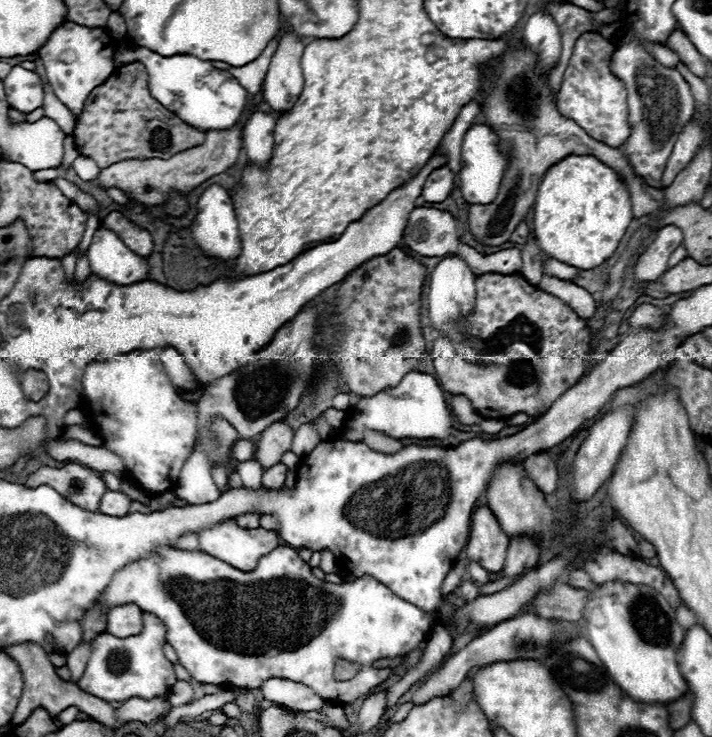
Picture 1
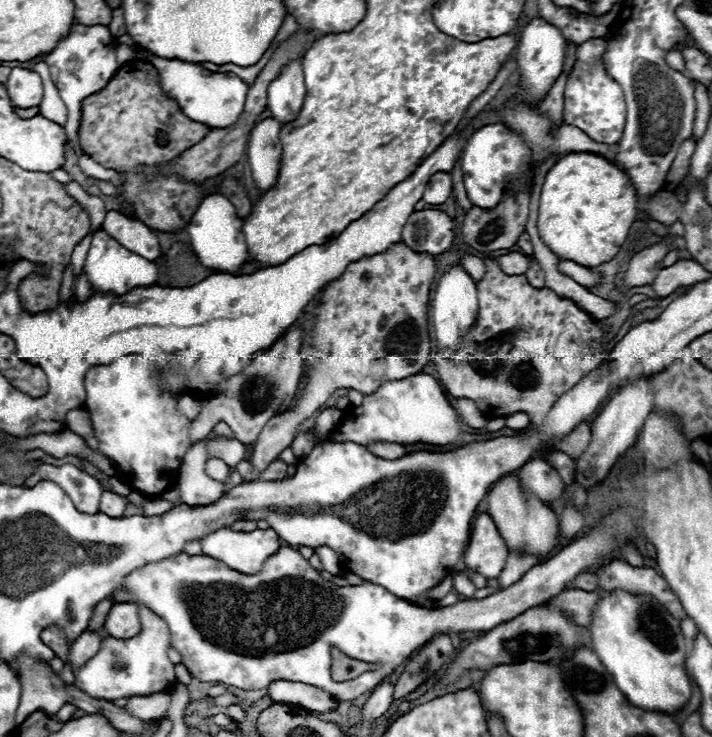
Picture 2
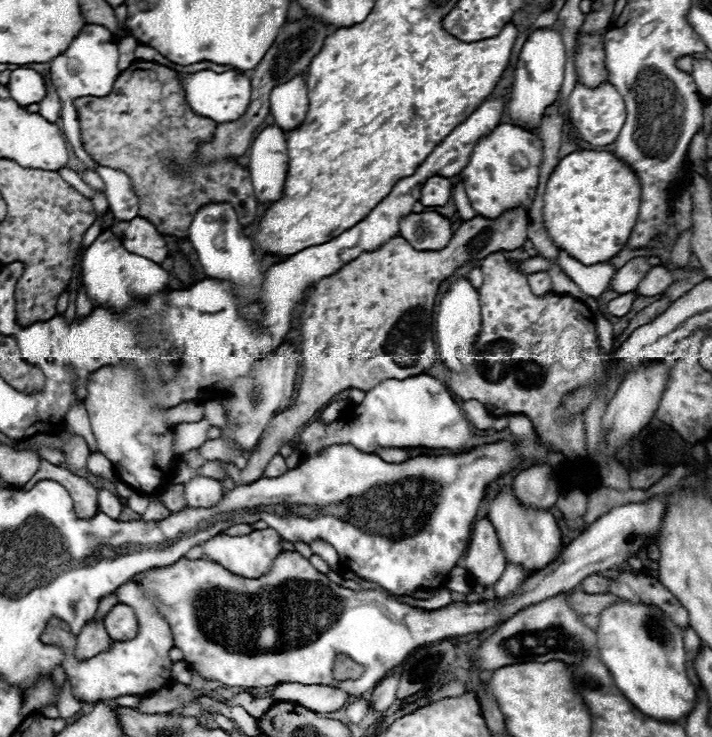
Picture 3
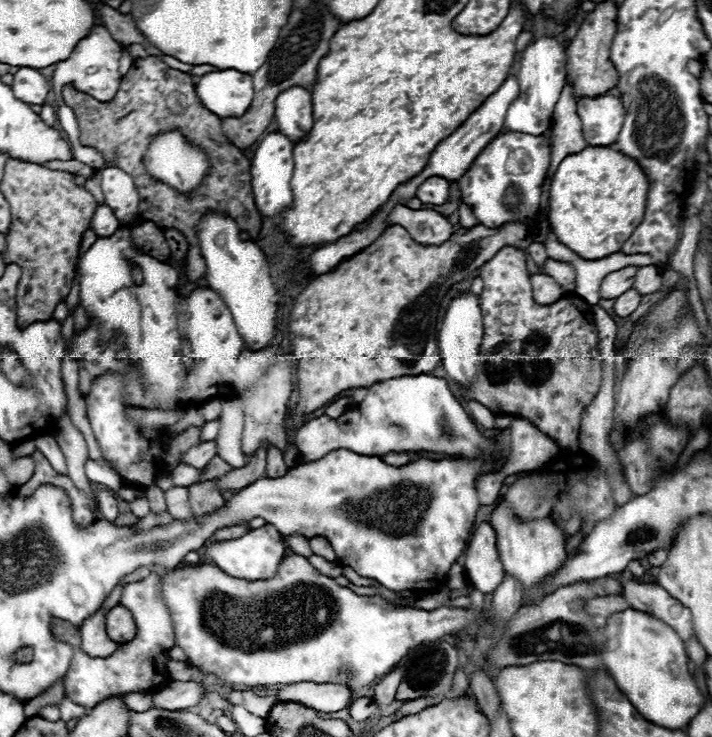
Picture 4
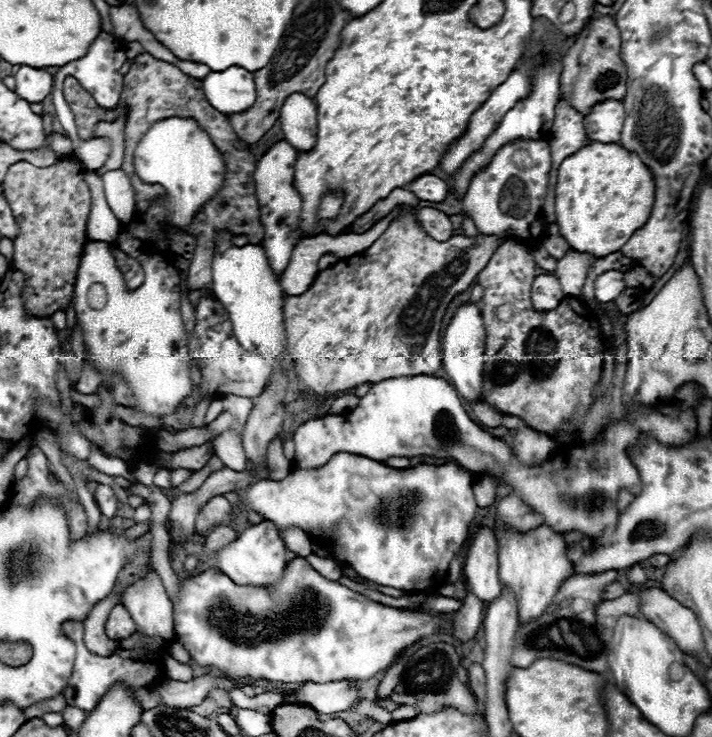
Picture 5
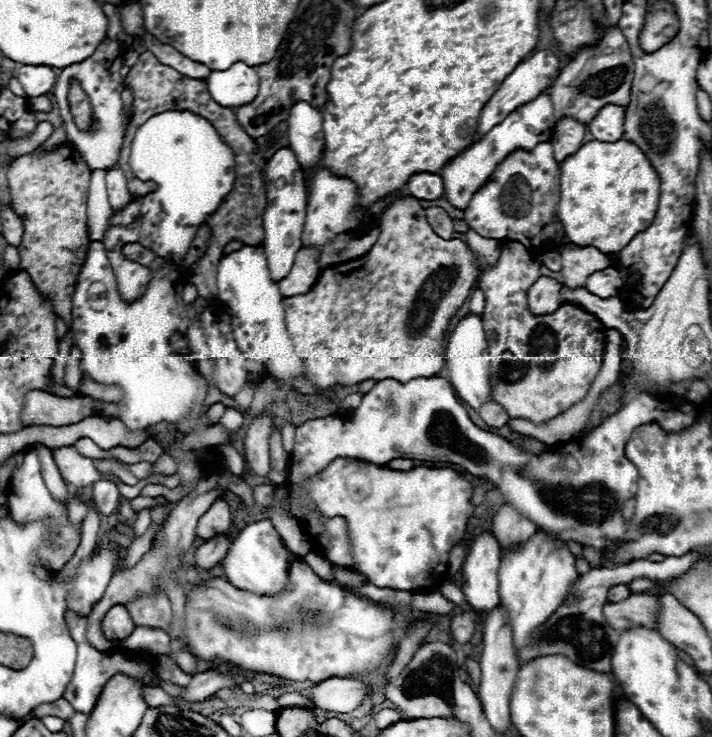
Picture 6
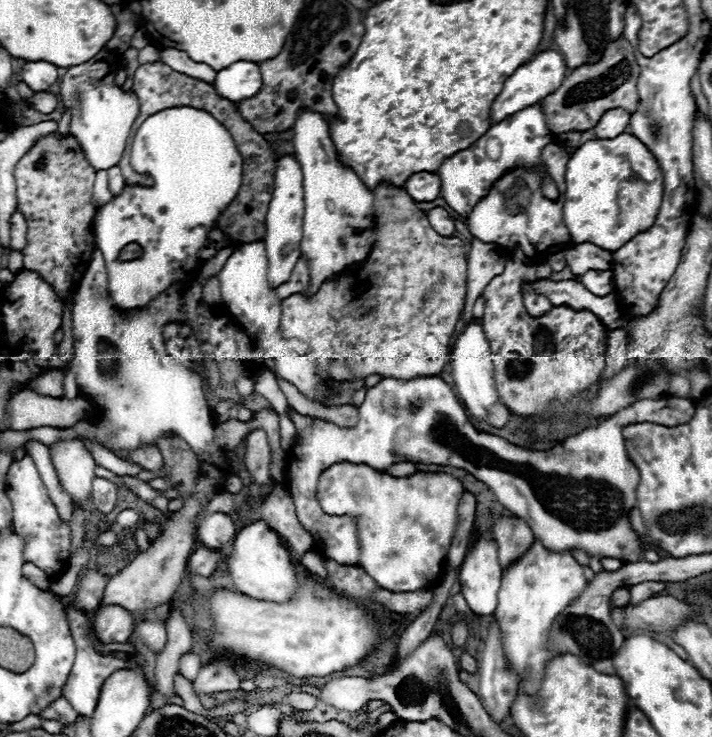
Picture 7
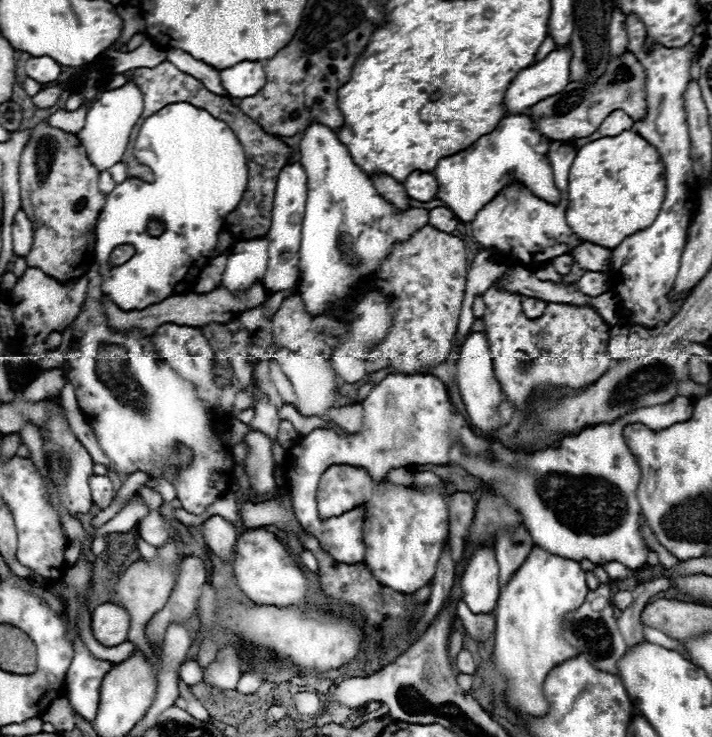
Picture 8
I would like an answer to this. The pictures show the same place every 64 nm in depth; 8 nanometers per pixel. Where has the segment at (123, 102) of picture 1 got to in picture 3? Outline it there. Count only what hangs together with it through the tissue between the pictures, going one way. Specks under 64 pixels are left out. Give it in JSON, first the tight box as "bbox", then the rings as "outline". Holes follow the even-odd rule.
{"bbox":[74,60,258,236],"outline":[[[134,60],[126,70],[120,72],[116,78],[112,92],[104,98],[98,96],[86,96],[78,98],[74,102],[78,110],[80,120],[80,132],[82,132],[82,146],[84,150],[100,164],[108,168],[122,170],[128,174],[132,182],[132,190],[138,196],[138,216],[152,222],[158,232],[172,234],[172,236],[188,236],[188,226],[194,218],[194,214],[208,202],[230,202],[232,208],[238,214],[238,220],[242,226],[248,226],[258,216],[258,206],[252,192],[250,174],[246,168],[240,168],[236,160],[220,162],[216,166],[208,166],[208,172],[192,172],[192,174],[174,174],[168,170],[168,160],[174,156],[176,160],[186,160],[200,142],[208,142],[214,136],[216,124],[208,118],[194,116],[188,108],[184,94],[178,86],[176,74],[168,70],[162,64],[146,62],[146,60]]]}

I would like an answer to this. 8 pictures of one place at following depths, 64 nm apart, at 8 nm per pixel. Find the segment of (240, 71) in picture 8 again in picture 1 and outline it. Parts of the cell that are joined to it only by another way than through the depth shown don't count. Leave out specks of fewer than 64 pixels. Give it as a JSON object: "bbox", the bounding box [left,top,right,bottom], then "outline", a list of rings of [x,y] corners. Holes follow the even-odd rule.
{"bbox":[112,44,248,132],"outline":[[[126,44],[124,50],[114,50],[112,62],[114,68],[122,66],[122,64],[130,64],[130,62],[140,62],[146,68],[148,74],[148,88],[150,94],[170,112],[174,112],[180,120],[184,120],[186,124],[190,124],[192,128],[198,128],[202,132],[210,132],[210,130],[228,130],[232,128],[238,120],[240,114],[246,106],[248,100],[248,92],[238,84],[236,78],[226,80],[220,88],[210,88],[208,84],[204,86],[196,86],[196,78],[198,76],[206,76],[212,66],[206,60],[198,60],[190,54],[174,54],[174,56],[160,56],[144,46],[134,46],[134,44]]]}

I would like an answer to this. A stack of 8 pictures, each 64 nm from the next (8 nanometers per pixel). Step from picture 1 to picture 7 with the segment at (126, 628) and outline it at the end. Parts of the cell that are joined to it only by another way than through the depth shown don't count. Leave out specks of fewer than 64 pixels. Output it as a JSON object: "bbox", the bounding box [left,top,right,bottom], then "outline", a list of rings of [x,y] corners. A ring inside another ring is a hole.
{"bbox":[94,606,134,644],"outline":[[[106,606],[96,612],[94,628],[104,644],[126,642],[134,630],[134,618],[122,606]]]}

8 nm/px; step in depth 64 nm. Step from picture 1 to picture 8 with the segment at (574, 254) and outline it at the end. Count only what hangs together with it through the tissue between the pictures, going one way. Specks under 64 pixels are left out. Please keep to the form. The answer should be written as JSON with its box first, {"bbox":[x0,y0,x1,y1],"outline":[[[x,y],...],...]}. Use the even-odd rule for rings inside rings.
{"bbox":[566,130,664,250],"outline":[[[624,130],[612,138],[604,136],[584,144],[570,166],[566,222],[580,240],[612,250],[622,238],[628,238],[654,222],[664,192],[664,166],[654,146],[632,130]]]}

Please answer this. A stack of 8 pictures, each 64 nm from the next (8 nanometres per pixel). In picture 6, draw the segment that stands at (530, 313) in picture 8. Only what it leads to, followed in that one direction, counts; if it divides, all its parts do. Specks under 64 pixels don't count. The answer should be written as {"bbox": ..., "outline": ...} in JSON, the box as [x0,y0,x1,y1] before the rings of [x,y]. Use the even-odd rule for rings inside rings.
{"bbox":[528,276,562,314],"outline":[[[540,276],[528,290],[528,306],[534,314],[550,314],[560,306],[562,284],[554,278]]]}

